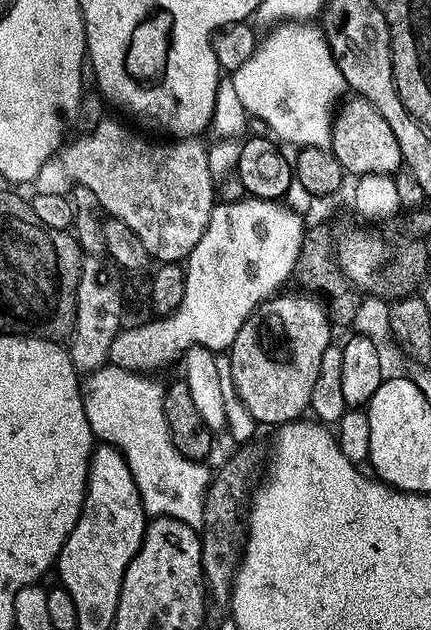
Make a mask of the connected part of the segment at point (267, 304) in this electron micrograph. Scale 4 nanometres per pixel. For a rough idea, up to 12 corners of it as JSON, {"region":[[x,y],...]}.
{"region":[[317,297],[263,300],[230,349],[259,424],[309,409],[334,332]]}

